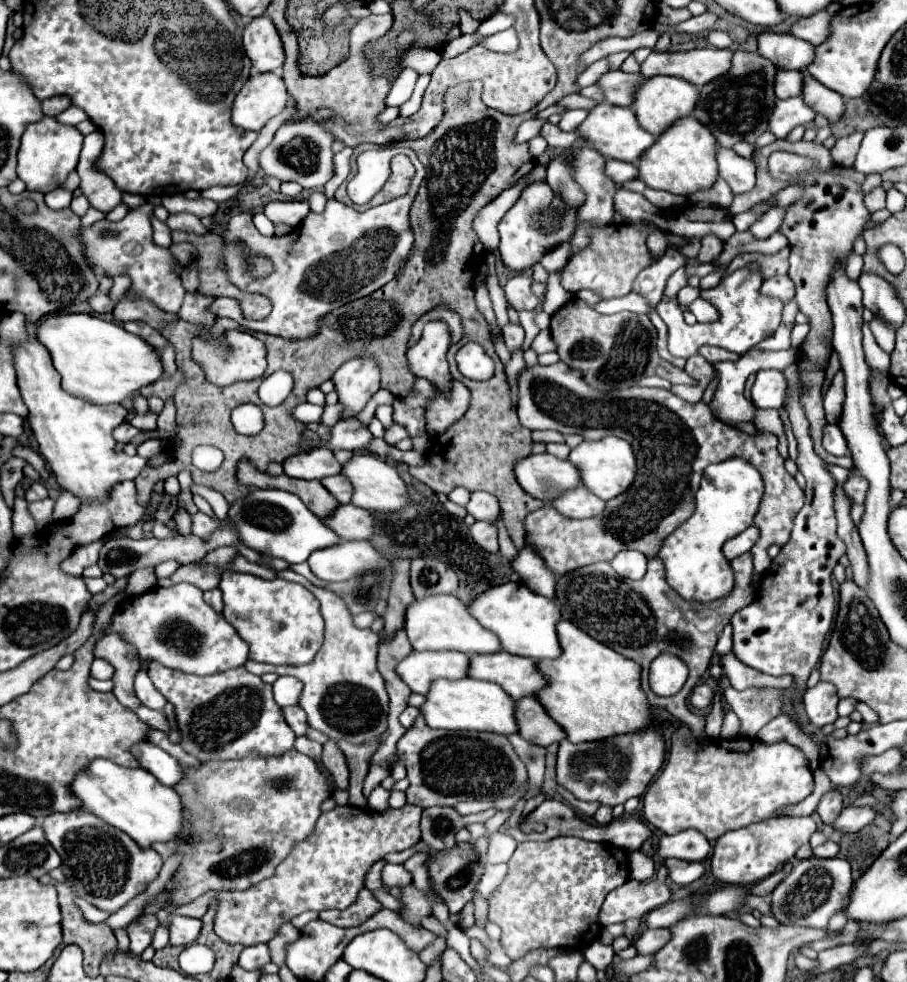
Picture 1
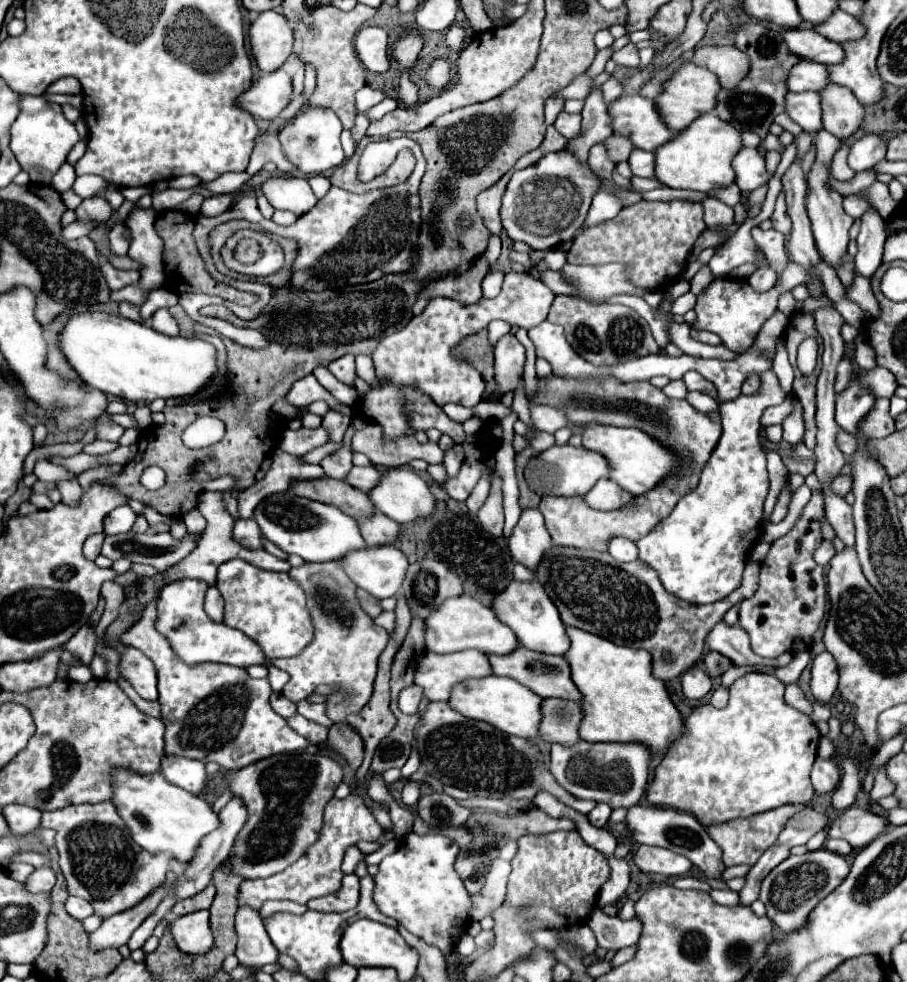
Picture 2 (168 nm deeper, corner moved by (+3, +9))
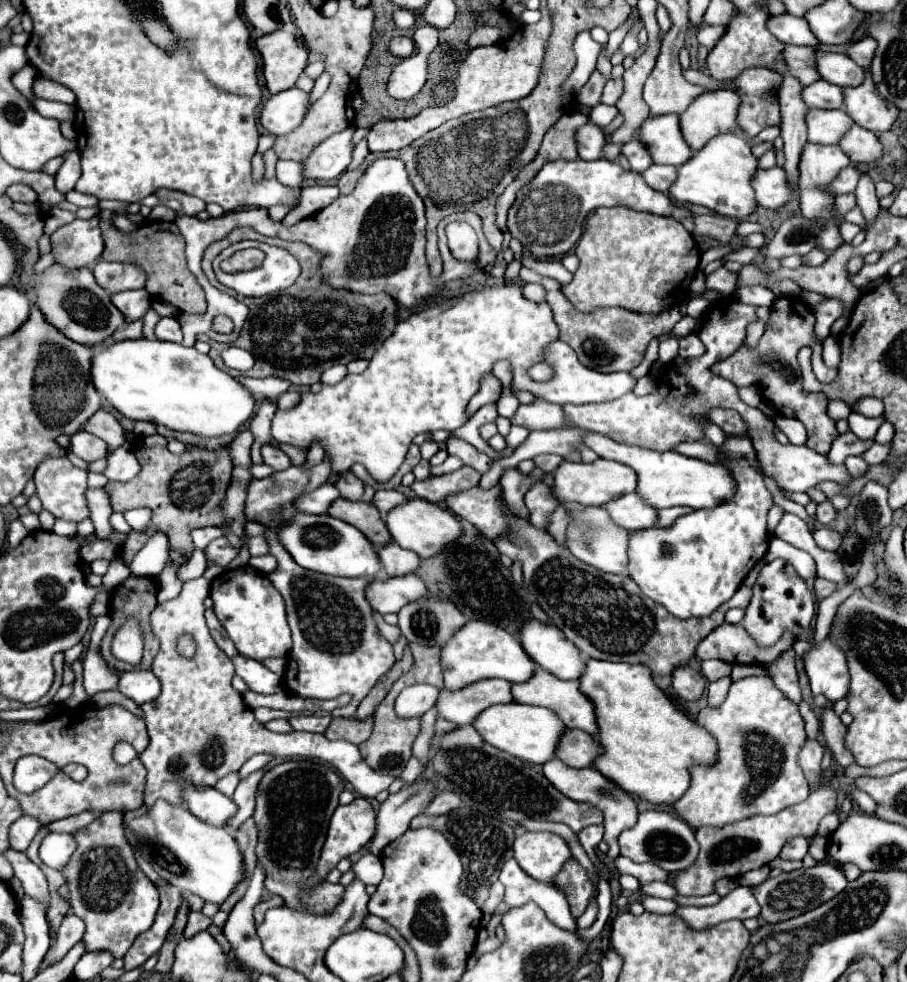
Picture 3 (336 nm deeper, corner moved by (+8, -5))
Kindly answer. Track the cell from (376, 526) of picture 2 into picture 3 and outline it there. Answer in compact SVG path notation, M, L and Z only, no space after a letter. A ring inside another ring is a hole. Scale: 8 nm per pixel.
M391 541L379 549L379 559L383 565L383 573L389 577L415 573L415 569L419 567L419 557L413 551L397 547L395 541Z

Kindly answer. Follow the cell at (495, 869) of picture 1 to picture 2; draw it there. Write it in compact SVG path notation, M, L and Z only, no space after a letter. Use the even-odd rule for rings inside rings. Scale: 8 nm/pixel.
M496 859L486 875L486 885L482 889L482 895L474 895L472 901L472 911L470 917L472 921L480 921L482 917L490 915L492 909L496 909L498 905L502 905L504 895L506 895L506 883L508 883L508 875L510 875L510 863Z

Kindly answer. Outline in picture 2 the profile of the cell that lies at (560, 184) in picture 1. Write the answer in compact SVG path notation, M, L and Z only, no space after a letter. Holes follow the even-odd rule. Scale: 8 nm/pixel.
M596 85L586 99L582 109L582 137L572 139L568 143L568 151L578 153L582 161L588 159L588 151L594 143L600 143L612 135L612 117L608 113L608 105L602 97L602 87Z

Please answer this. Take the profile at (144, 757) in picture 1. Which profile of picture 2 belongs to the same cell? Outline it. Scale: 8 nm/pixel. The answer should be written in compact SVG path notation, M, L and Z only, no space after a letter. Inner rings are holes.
M164 757L160 771L170 783L194 795L202 795L210 781L210 775L206 773L204 763L188 757Z

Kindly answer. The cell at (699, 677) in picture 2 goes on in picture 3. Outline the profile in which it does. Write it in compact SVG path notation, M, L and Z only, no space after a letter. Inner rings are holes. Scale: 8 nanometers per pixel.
M685 665L673 671L671 687L683 701L699 701L707 687L707 681L695 665Z

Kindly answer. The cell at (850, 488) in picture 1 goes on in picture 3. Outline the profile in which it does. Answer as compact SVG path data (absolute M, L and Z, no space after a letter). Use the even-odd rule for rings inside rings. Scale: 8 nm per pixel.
M825 499L823 503L817 505L817 521L819 523L827 525L827 523L831 523L835 519L835 515L837 515L837 511L835 511L835 507L833 507L833 503L829 499Z

